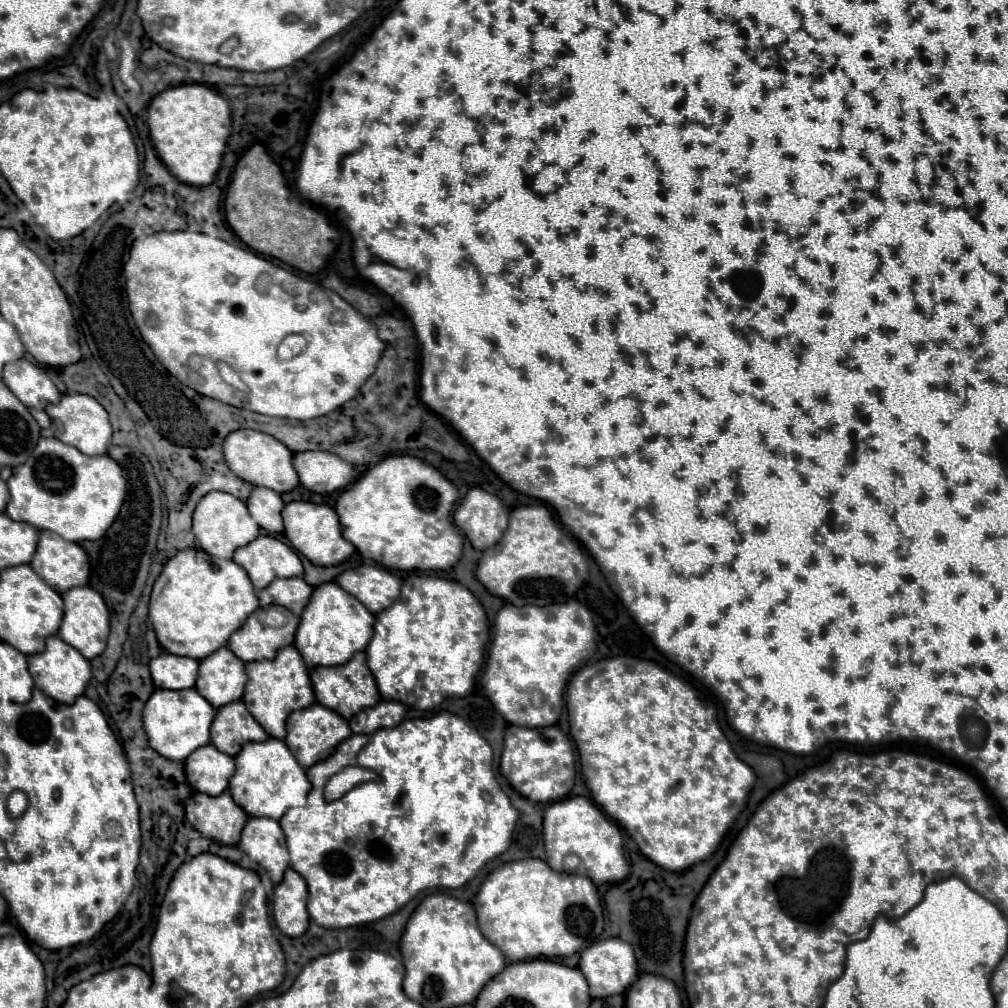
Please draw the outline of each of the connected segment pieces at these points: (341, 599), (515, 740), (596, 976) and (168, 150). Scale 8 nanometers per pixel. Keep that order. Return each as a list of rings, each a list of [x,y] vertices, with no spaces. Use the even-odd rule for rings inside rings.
[[[325,582],[313,588],[309,604],[301,614],[295,648],[301,652],[309,668],[345,664],[355,652],[365,650],[373,636],[373,622],[375,616],[355,596],[349,596],[349,592],[345,592],[337,582]]]
[[[509,726],[505,730],[501,774],[519,794],[533,802],[549,804],[563,800],[575,782],[575,754],[571,740],[557,726],[547,728]]]
[[[607,938],[607,940],[587,946],[581,952],[579,970],[585,974],[585,978],[589,982],[591,998],[607,998],[613,994],[623,994],[639,974],[637,960],[633,956],[633,948],[629,948],[629,944],[625,944],[621,938]]]
[[[181,84],[157,94],[147,110],[151,140],[163,164],[189,186],[211,184],[231,134],[231,108],[223,94],[205,84]]]

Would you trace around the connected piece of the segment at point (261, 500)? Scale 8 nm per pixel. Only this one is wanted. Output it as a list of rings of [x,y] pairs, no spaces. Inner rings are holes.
[[[255,486],[247,500],[247,508],[249,508],[251,518],[261,528],[265,528],[271,534],[283,532],[283,520],[281,520],[283,500],[277,492],[263,488],[263,486]]]

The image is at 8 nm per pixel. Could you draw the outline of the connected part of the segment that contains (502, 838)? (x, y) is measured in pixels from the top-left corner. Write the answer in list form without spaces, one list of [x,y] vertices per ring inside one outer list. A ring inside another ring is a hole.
[[[445,710],[429,718],[403,720],[393,728],[373,734],[353,734],[335,750],[307,768],[311,792],[307,806],[289,808],[279,824],[287,838],[291,868],[307,882],[307,910],[323,928],[349,928],[381,920],[397,912],[415,894],[427,888],[459,888],[491,858],[511,844],[517,810],[499,788],[493,768],[493,750],[487,740],[463,718]],[[345,766],[365,766],[379,774],[377,782],[365,782],[337,802],[323,802],[325,780]]]

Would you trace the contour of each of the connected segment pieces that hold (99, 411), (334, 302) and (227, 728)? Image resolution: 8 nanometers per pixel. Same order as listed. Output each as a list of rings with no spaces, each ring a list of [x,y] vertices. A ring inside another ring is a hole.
[[[63,394],[61,402],[47,404],[45,412],[53,422],[53,436],[57,440],[61,440],[63,444],[75,446],[79,452],[83,452],[87,456],[107,454],[113,428],[111,428],[107,410],[93,396],[87,396],[87,394]]]
[[[177,230],[177,232],[157,232],[157,234],[151,234],[151,236],[137,238],[133,241],[129,254],[127,264],[123,265],[123,275],[126,278],[125,293],[127,300],[129,300],[131,316],[137,324],[143,340],[151,346],[157,360],[179,382],[183,382],[185,386],[193,388],[195,392],[199,392],[203,396],[209,396],[209,398],[215,398],[219,402],[227,402],[229,405],[235,404],[237,406],[237,398],[235,398],[237,392],[233,388],[249,388],[249,394],[245,396],[247,400],[239,400],[241,408],[247,408],[247,410],[253,410],[253,412],[259,412],[259,414],[267,414],[267,416],[275,416],[275,418],[311,420],[311,418],[329,414],[335,408],[339,408],[341,404],[345,404],[347,400],[351,400],[357,394],[357,390],[363,386],[363,382],[375,372],[375,366],[377,366],[377,362],[381,358],[381,352],[385,348],[385,344],[377,336],[377,328],[367,318],[363,318],[349,302],[345,302],[339,294],[335,294],[333,290],[323,290],[321,286],[317,286],[317,284],[313,284],[305,278],[299,278],[297,274],[265,260],[263,256],[259,256],[255,252],[247,252],[245,248],[233,246],[225,240],[219,240],[219,238],[201,234],[201,232],[189,232],[189,230],[181,232],[181,230]],[[289,334],[303,334],[303,336],[309,338],[307,340],[309,344],[299,356],[283,362],[283,360],[277,358],[277,346]]]
[[[243,700],[221,706],[211,724],[211,744],[229,756],[235,756],[245,742],[261,742],[267,738],[269,734],[249,714]]]

